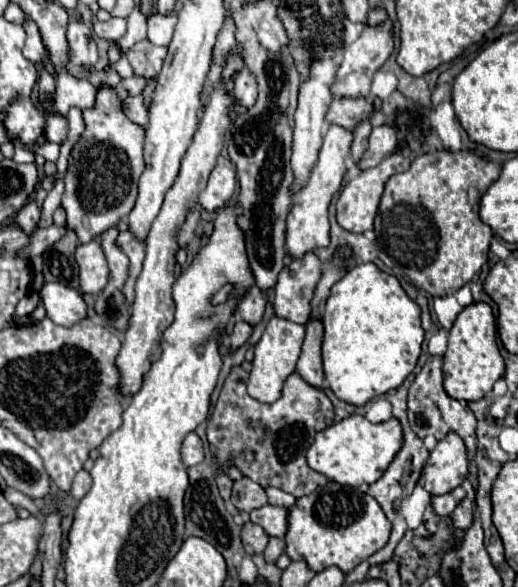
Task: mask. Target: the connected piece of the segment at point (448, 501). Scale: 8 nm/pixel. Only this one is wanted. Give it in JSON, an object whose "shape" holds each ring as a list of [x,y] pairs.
{"shape":[[[457,486],[457,488],[455,488],[453,492],[449,492],[449,494],[433,496],[433,498],[431,498],[433,512],[435,512],[437,516],[441,516],[441,518],[447,518],[463,498],[465,498],[465,490],[463,490],[463,486]]]}

